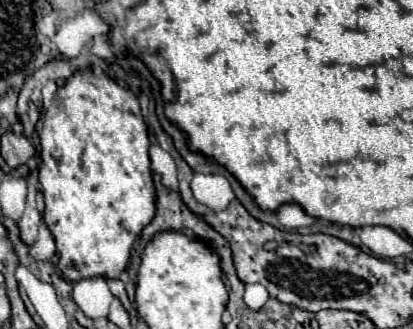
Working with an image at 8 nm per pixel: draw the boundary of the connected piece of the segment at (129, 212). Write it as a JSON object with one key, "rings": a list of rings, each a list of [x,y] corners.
{"rings":[[[76,72],[72,78],[68,78],[60,88],[58,94],[54,96],[50,108],[44,110],[44,128],[40,132],[40,146],[42,146],[42,166],[40,166],[40,184],[42,184],[42,194],[44,194],[44,224],[50,230],[50,234],[54,236],[56,242],[56,254],[58,254],[58,270],[64,278],[68,278],[70,282],[78,282],[84,278],[94,278],[94,276],[104,276],[104,278],[120,278],[120,274],[126,270],[128,260],[130,260],[130,252],[134,246],[136,236],[140,234],[140,230],[150,224],[150,220],[154,218],[154,182],[152,182],[152,172],[150,172],[150,158],[148,158],[148,148],[150,148],[150,140],[148,140],[148,132],[146,132],[146,124],[142,120],[142,112],[140,112],[140,104],[138,98],[120,88],[112,78],[108,76],[94,76],[92,72]]]}

